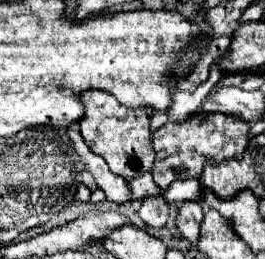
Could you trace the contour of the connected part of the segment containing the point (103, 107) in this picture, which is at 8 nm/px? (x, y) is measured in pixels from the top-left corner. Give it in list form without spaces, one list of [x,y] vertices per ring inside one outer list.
[[[105,90],[81,92],[79,100],[85,108],[83,118],[79,120],[79,130],[87,146],[97,156],[105,158],[105,162],[117,176],[137,178],[143,176],[145,172],[151,172],[156,153],[149,132],[149,110],[147,108],[129,110],[127,106],[121,106],[121,102],[117,102],[117,98]]]

